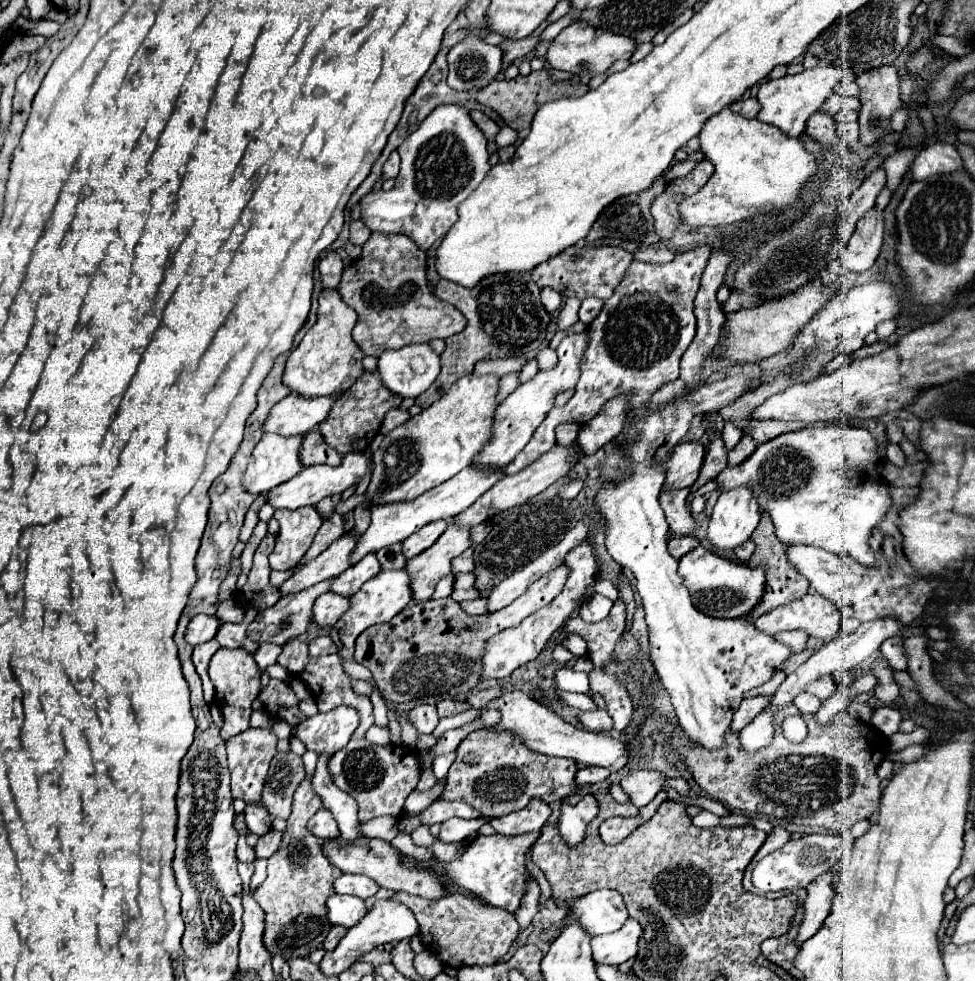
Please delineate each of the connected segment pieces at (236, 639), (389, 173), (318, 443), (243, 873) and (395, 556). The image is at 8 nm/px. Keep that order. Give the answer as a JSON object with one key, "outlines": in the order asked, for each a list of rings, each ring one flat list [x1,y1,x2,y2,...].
{"outlines":[[[249,606,246,610,246,618,244,618,242,624,228,624,228,622,224,622,224,624,220,624,218,634,214,638,224,648,246,648,248,652,256,652,256,644,246,636,246,628,254,620,254,616,256,616,256,610,254,610,253,606]],[[392,152,388,162,384,164,384,180,386,178,396,178,398,172,400,172,400,156,398,156,398,152]],[[314,430,310,434,306,434,304,442,302,442,302,450,300,450,300,460,304,466,312,466,312,464,328,464,328,466,338,466,340,464,340,454,330,450,326,440,322,440,320,432]],[[254,862,251,863,239,863,238,864,238,873,241,877,243,883,243,893,249,894,252,892,250,888,251,876,254,873]],[[392,544,388,548,382,548,376,552,378,560,382,562,384,570,394,570,394,568,404,568,406,564,406,556,402,554,402,544]]]}

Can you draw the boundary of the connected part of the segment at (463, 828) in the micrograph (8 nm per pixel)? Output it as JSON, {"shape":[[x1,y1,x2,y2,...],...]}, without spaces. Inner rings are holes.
{"shape":[[480,817,477,819,466,820,463,818,450,818,442,824,440,830,440,840,442,842,462,842,472,833,477,832,480,826,489,823,492,818]]}

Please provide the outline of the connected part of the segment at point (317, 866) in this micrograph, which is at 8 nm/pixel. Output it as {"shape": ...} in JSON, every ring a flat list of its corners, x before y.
{"shape":[[306,776,294,792,292,814,286,820,282,844,268,858,268,878,254,890,254,900,266,914,264,946,272,956,280,954,286,962,322,948,322,942,330,932,330,920,326,920,326,900,334,894,334,880,342,876,342,872,328,862,322,848,298,848,298,836,306,832,308,818,323,808,322,800,318,800,318,794,312,790,312,776]]}

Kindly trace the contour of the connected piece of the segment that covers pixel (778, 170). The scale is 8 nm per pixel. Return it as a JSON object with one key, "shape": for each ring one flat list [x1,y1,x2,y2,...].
{"shape":[[724,108,704,124,700,144,716,172,700,192,680,204,680,214,690,226,726,226,760,214,792,210,808,180,822,168,800,138,790,138,776,126,758,118,748,120,730,108]]}

